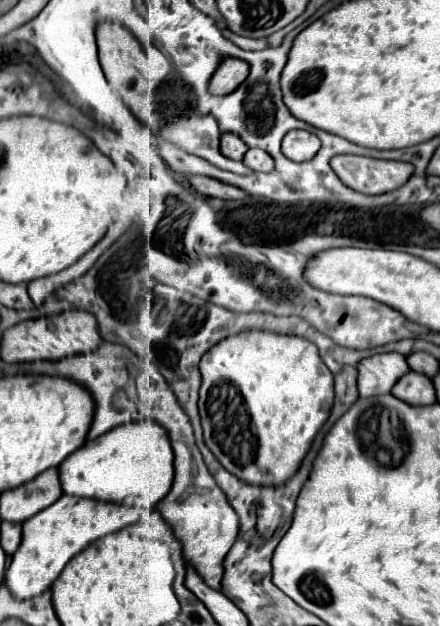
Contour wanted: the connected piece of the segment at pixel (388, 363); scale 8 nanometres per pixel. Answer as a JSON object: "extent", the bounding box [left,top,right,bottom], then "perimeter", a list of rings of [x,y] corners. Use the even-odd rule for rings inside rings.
{"extent":[359,353,411,399],"perimeter":[[[383,353],[363,359],[359,365],[359,395],[369,399],[373,395],[387,395],[393,389],[393,383],[411,371],[405,357],[399,353]]]}

